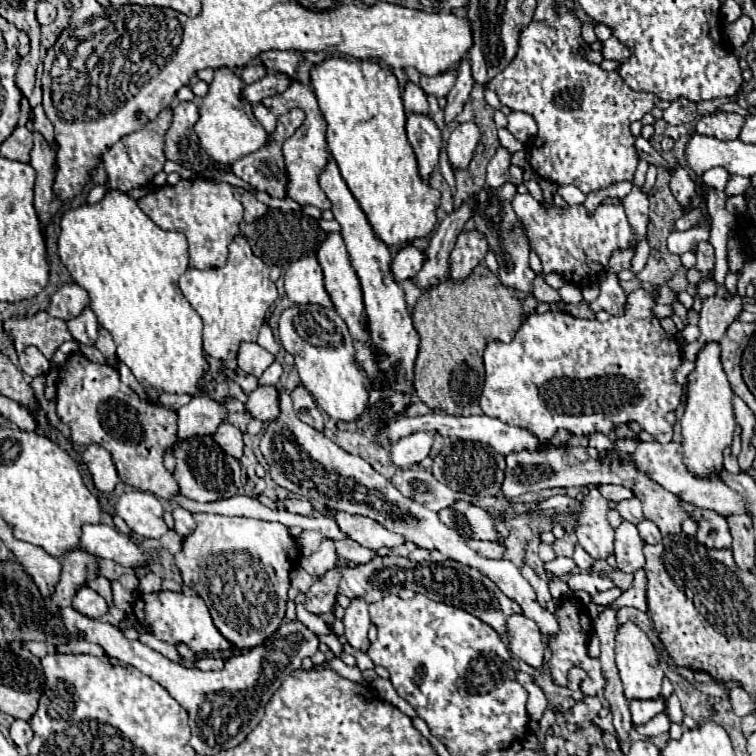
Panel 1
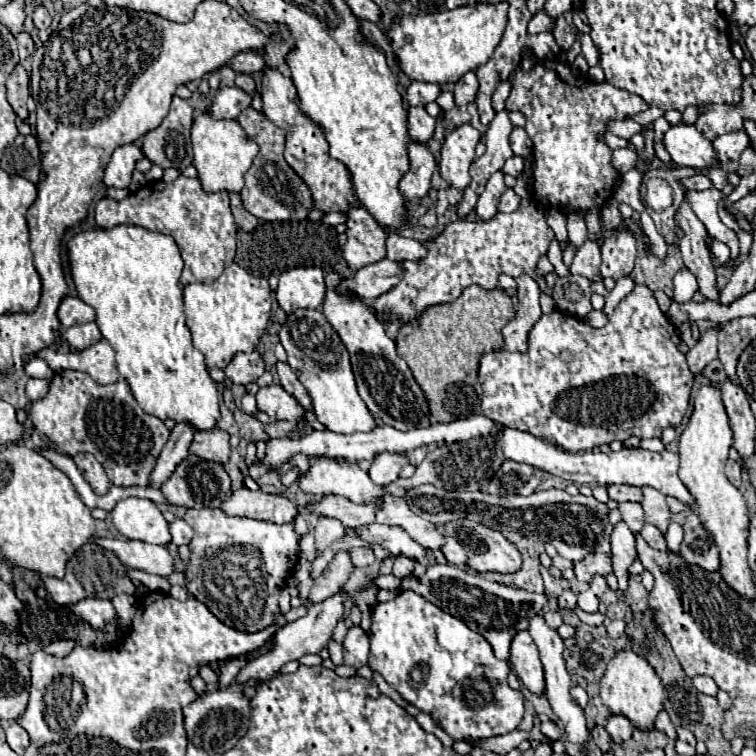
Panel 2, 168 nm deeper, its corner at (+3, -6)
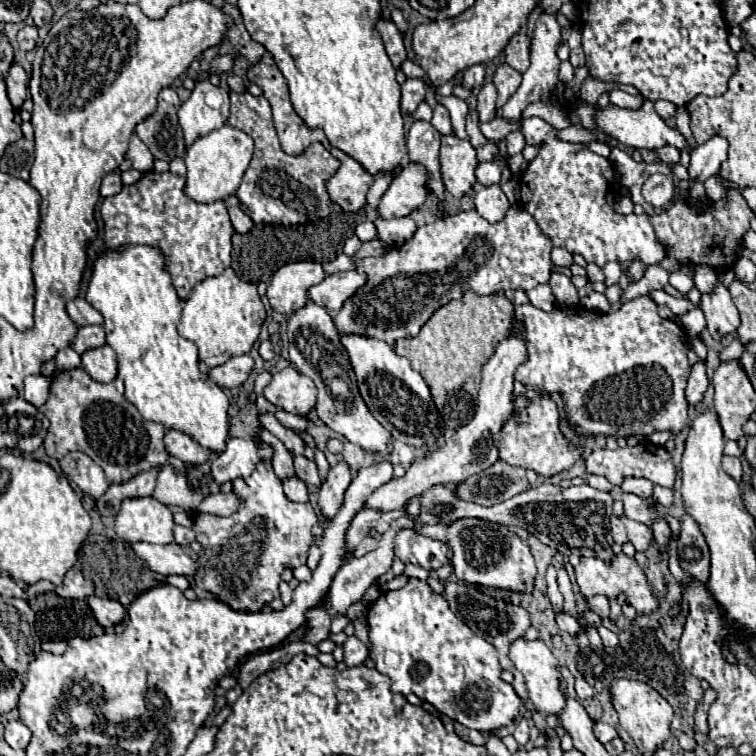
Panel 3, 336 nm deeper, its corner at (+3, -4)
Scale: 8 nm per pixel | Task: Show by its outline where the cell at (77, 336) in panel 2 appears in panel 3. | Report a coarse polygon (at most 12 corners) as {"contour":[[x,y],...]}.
{"contour":[[81,326],[71,342],[77,354],[105,344],[103,326]]}

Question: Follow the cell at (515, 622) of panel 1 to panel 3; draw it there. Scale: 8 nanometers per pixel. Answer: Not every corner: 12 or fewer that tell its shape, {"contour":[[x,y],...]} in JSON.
{"contour":[[517,638],[509,658],[537,712],[559,714],[559,662],[543,640]]}

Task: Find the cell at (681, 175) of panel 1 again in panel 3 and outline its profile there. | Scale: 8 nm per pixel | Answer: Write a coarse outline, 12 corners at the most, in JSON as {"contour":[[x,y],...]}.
{"contour":[[723,284],[701,296],[713,338],[733,334],[739,312]]}

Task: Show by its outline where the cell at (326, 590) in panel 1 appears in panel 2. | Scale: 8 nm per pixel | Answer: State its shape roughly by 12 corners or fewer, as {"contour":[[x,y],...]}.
{"contour":[[339,550],[319,578],[309,602],[339,592],[355,566],[347,550]]}

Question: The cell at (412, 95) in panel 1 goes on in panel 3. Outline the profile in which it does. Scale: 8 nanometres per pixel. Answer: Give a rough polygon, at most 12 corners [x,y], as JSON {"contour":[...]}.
{"contour":[[425,120],[407,134],[409,160],[423,164],[429,192],[443,200],[441,134]]}

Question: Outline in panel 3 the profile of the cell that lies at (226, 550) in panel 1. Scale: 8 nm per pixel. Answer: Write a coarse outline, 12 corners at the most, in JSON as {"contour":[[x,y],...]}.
{"contour":[[271,462],[233,488],[241,508],[195,514],[195,586],[261,612],[305,564],[319,518]]}

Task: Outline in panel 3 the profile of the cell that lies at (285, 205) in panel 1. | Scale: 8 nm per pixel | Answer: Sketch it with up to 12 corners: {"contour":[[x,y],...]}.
{"contour":[[225,124],[185,154],[195,202],[235,194],[253,140]]}

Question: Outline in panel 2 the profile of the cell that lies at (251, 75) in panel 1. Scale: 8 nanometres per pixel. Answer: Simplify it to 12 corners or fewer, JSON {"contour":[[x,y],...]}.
{"contour":[[237,74],[235,86],[247,94],[255,92],[255,82],[249,74]]}

